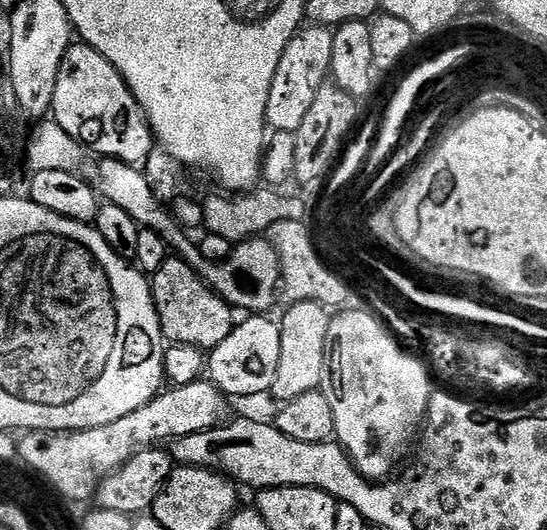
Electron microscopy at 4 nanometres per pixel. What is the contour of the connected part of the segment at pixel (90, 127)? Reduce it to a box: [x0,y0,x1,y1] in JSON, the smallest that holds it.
[52,44,155,164]

